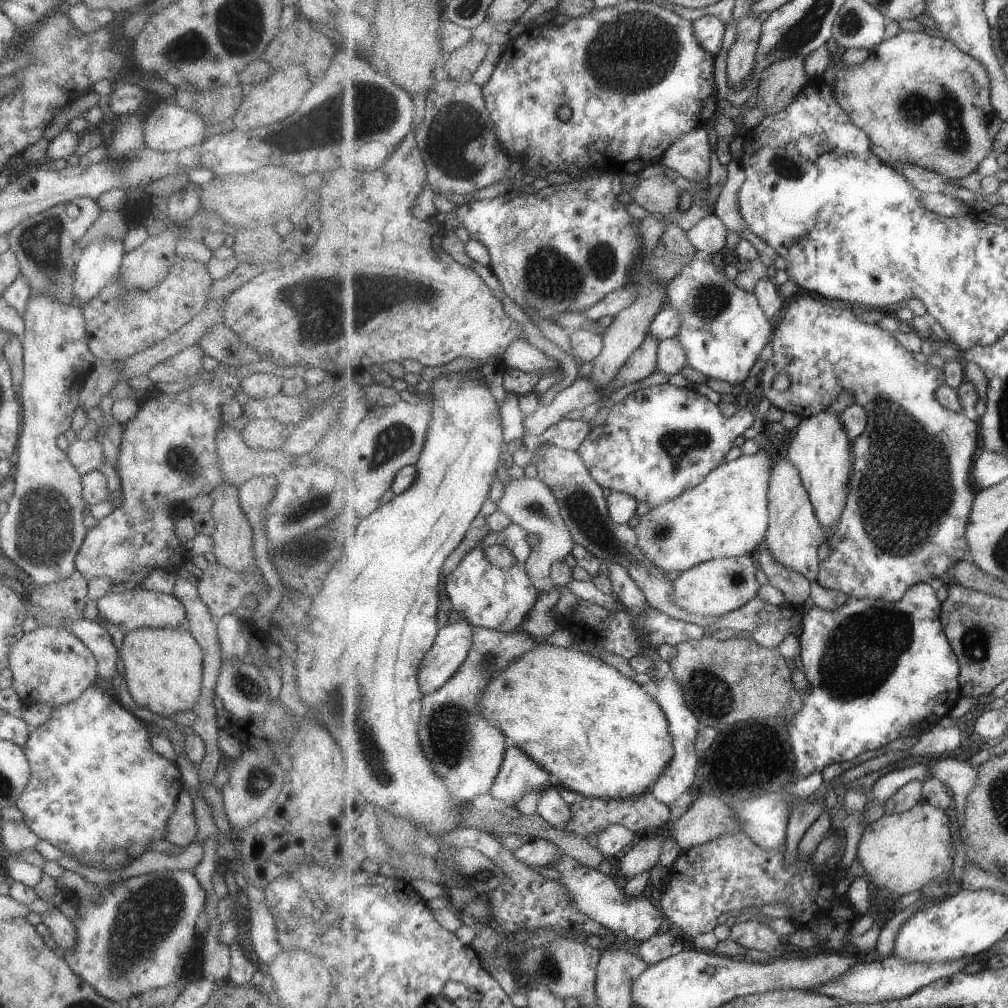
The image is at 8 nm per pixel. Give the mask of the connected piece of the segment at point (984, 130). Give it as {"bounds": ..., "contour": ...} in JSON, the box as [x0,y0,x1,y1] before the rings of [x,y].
{"bounds":[830,30,995,179],"contour":[[[928,30],[900,31],[879,44],[867,62],[857,68],[847,70],[845,62],[839,59],[835,79],[830,86],[837,104],[869,136],[873,147],[887,150],[893,160],[915,164],[947,178],[958,179],[979,170],[979,164],[993,150],[995,140],[989,132],[993,118],[989,70],[983,62],[972,58],[951,40],[935,38]]]}

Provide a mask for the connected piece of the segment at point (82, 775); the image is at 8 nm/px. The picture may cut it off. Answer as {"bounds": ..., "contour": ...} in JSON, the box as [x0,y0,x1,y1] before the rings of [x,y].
{"bounds":[13,683,184,874],"contour":[[[98,683],[91,684],[84,692],[81,692],[79,698],[75,698],[72,702],[59,704],[50,708],[50,716],[43,724],[37,726],[34,730],[30,730],[27,741],[23,744],[22,754],[27,760],[29,768],[29,777],[19,798],[13,802],[13,806],[22,814],[23,823],[38,837],[47,843],[59,848],[64,856],[74,858],[76,863],[81,866],[95,868],[97,870],[105,870],[107,874],[117,874],[123,866],[127,866],[131,860],[135,860],[137,856],[149,852],[150,843],[163,840],[165,838],[165,826],[169,816],[175,810],[175,802],[182,792],[184,785],[177,765],[173,761],[166,760],[163,756],[156,754],[150,745],[149,732],[145,728],[145,723],[135,717],[129,709],[120,704],[113,696],[105,694],[103,688]]]}

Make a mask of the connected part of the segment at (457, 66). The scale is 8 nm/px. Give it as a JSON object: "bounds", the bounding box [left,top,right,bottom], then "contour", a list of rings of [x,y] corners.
{"bounds":[446,40,489,82],"contour":[[[471,40],[465,47],[455,50],[455,53],[448,55],[446,68],[453,80],[460,82],[471,82],[475,70],[479,70],[481,62],[485,60],[489,50],[486,41],[478,43]]]}

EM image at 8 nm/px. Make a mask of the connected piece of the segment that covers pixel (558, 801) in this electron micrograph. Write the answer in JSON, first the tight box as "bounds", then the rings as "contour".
{"bounds":[537,785,573,831],"contour":[[[557,785],[554,788],[538,794],[540,799],[538,800],[537,813],[543,816],[553,828],[567,831],[569,822],[573,820],[573,810],[571,810],[571,805],[561,798],[561,787]]]}

